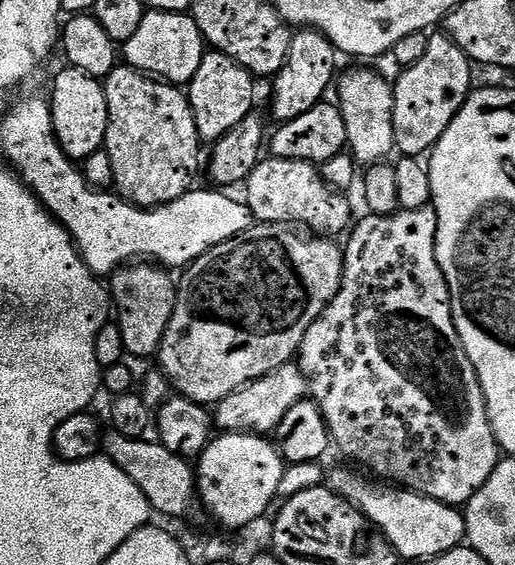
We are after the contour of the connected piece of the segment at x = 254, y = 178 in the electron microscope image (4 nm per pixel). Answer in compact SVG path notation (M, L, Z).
M265 156L248 176L247 189L249 211L257 222L266 225L305 225L308 228L305 230L313 234L336 239L339 233L347 234L354 221L352 205L344 198L347 196L334 186L327 185L319 168L311 161Z

